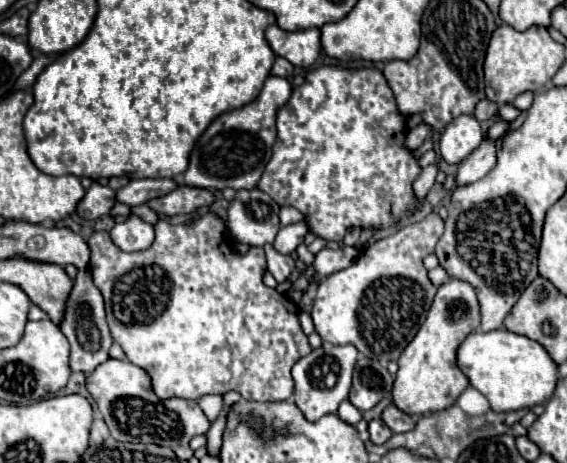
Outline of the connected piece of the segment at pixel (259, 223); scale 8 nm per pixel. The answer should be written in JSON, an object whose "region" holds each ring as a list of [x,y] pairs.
{"region":[[[260,189],[238,191],[228,209],[228,229],[238,243],[264,247],[274,241],[280,219],[278,203]]]}

